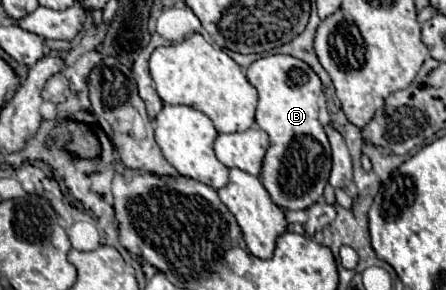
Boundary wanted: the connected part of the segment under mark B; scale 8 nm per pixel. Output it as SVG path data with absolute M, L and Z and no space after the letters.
M292 55L260 57L248 67L246 77L258 89L258 95L260 95L258 109L256 109L256 123L260 129L264 129L270 135L270 147L266 151L264 165L262 165L262 183L278 207L288 207L294 211L306 209L322 197L324 185L328 183L328 177L330 177L330 165L332 165L330 143L322 123L318 121L318 99L322 95L320 77L312 71L310 65L306 65L304 61Z

